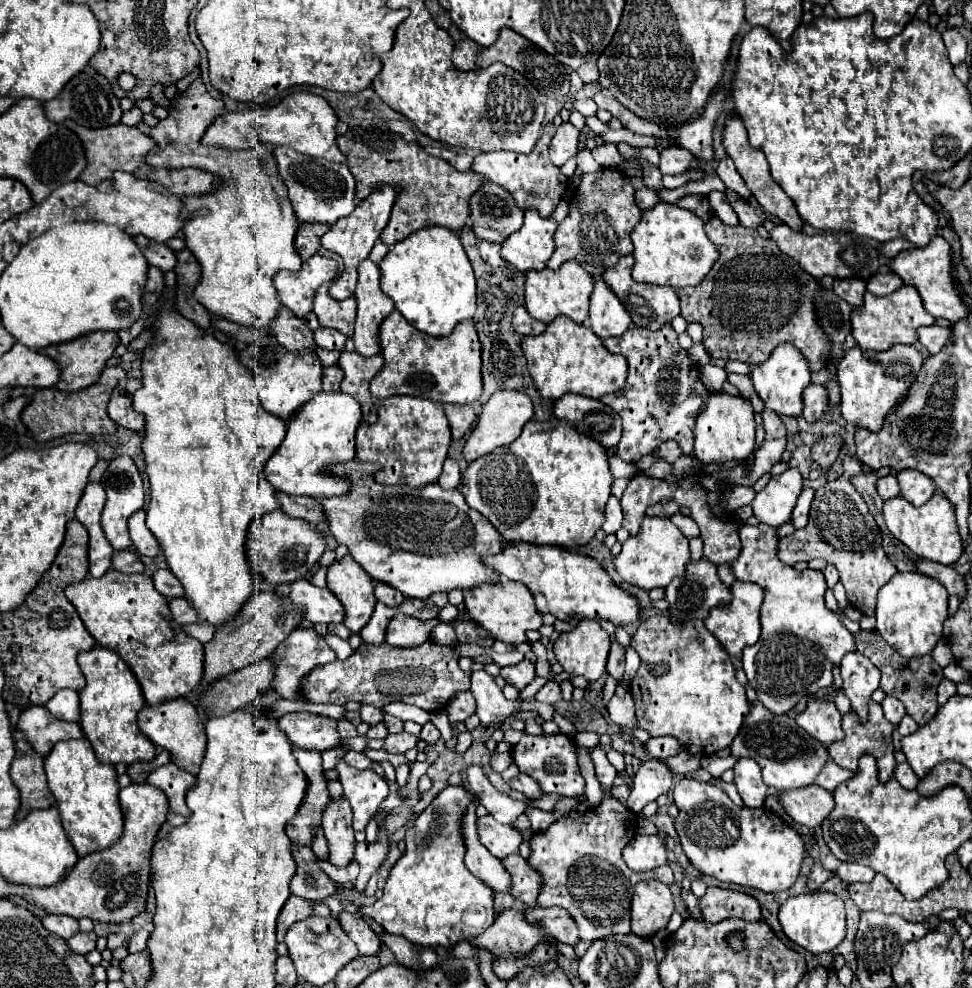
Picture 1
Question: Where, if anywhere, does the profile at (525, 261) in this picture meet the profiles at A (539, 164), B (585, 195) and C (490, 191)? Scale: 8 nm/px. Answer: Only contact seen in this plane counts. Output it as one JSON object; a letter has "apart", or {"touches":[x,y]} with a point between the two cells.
{"A":{"touches":[537,212]},"B":{"touches":[554,246]},"C":{"touches":[518,229]}}

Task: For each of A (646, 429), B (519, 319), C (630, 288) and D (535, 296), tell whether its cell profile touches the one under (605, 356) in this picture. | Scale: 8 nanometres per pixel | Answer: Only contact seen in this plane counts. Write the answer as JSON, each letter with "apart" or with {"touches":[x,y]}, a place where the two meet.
{"A":{"touches":[627,368]},"B":{"touches":[537,335]},"C":"apart","D":{"touches":[568,318]}}

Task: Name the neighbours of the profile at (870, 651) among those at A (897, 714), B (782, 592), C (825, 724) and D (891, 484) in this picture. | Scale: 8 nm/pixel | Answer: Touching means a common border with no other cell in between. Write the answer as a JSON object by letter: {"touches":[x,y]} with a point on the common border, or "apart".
{"A":{"touches":[898,700]},"B":{"touches":[854,641]},"C":"apart","D":"apart"}

